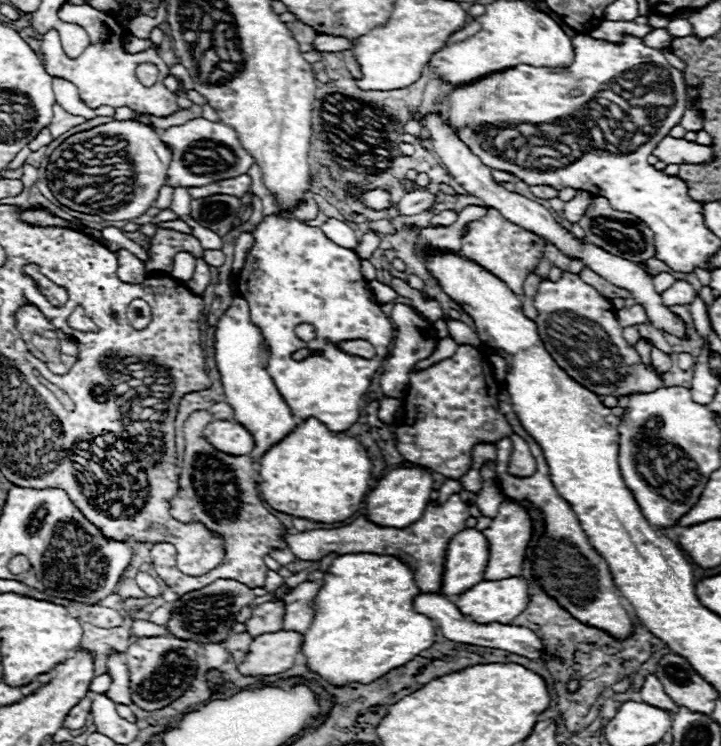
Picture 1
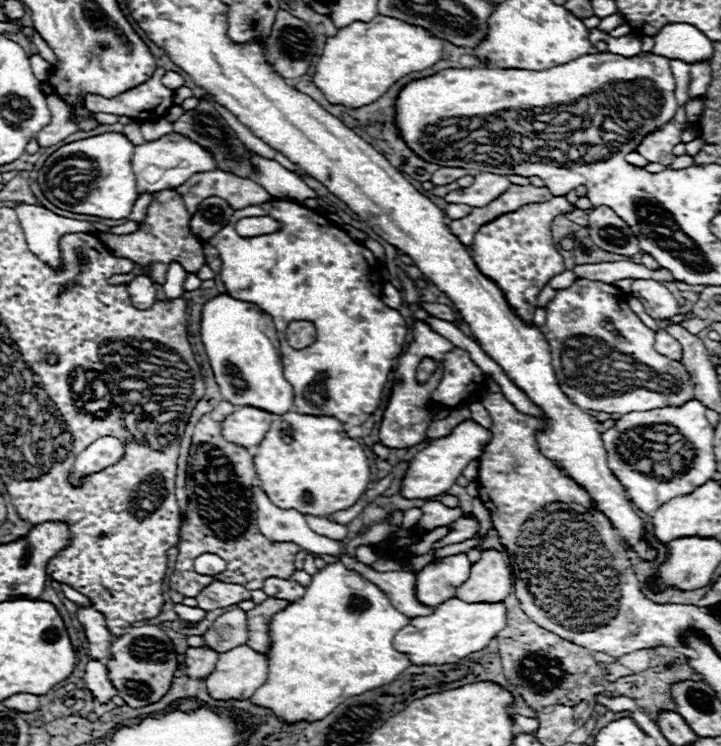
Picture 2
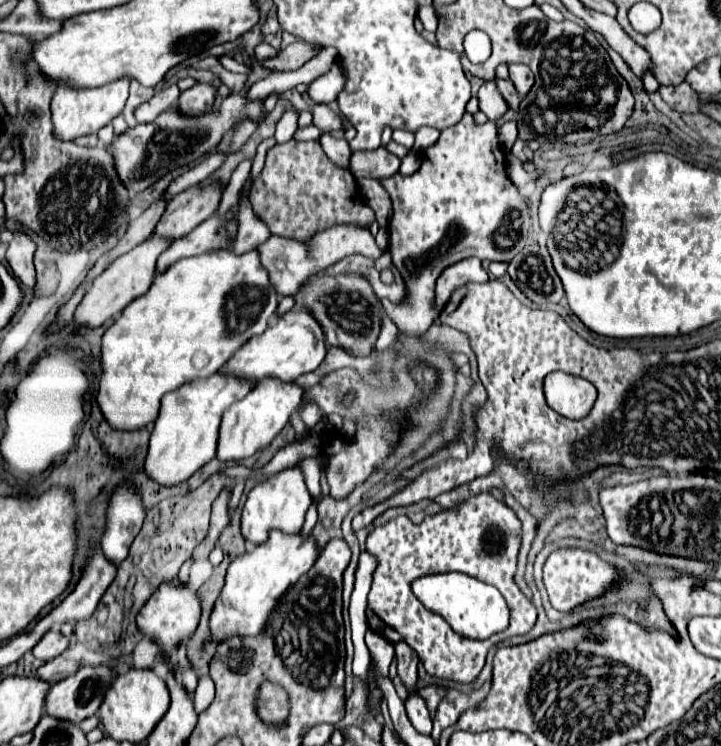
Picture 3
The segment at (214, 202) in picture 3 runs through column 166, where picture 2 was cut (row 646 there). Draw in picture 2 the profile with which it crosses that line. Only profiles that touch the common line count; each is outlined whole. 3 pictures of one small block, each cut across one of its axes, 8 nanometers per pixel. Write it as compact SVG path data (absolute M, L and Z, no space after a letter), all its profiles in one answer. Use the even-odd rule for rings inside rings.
M236 608L218 616L212 622L210 630L204 634L204 646L216 652L228 652L236 646L242 646L248 640L246 634L248 634L246 612Z

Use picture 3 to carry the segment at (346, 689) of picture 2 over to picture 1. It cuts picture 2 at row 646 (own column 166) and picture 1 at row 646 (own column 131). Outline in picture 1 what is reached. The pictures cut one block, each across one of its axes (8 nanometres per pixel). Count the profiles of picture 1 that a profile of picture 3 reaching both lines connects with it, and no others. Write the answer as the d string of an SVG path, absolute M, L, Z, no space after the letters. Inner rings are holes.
M338 556L324 576L324 586L314 600L316 616L304 634L302 652L308 668L336 686L346 682L368 684L412 660L432 646L436 636L434 622L414 612L416 594L420 588L412 580L412 570L396 556Z

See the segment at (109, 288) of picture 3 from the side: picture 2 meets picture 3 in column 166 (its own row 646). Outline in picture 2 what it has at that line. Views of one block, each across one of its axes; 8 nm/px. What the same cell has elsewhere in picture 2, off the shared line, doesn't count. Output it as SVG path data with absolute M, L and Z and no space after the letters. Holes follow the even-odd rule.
M238 646L218 656L214 670L206 676L206 690L214 700L246 700L268 678L264 654Z

